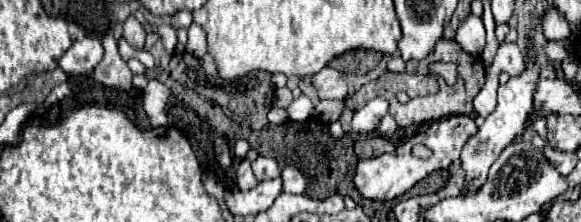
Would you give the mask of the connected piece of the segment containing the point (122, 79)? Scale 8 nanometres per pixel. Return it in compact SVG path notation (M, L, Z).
M111 29L103 37L103 49L105 49L105 55L99 61L99 65L93 69L93 79L105 87L115 87L115 89L125 89L125 91L131 89L133 73L129 71L127 63L119 57L117 41Z

